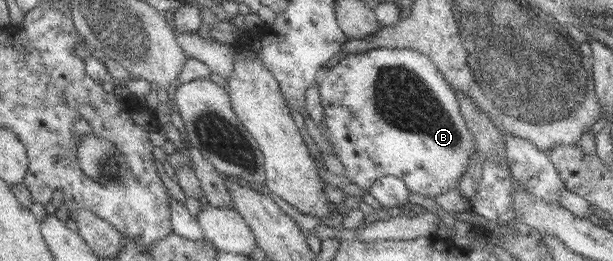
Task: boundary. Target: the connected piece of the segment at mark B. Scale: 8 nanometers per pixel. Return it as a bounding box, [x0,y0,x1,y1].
[319,47,477,197]

